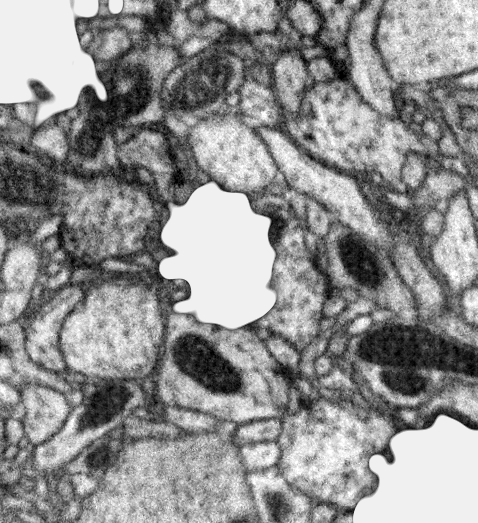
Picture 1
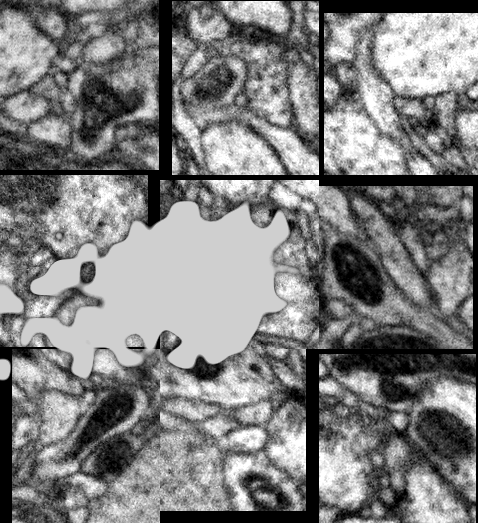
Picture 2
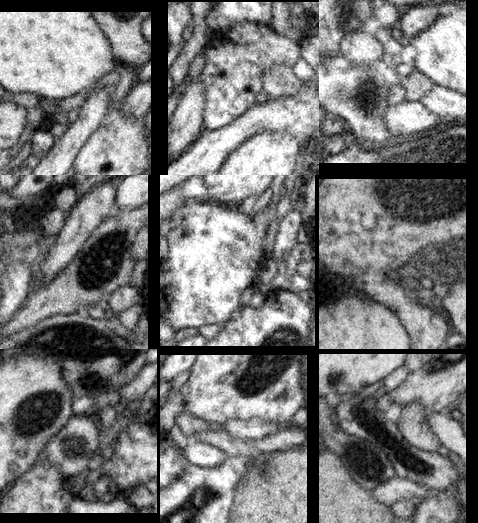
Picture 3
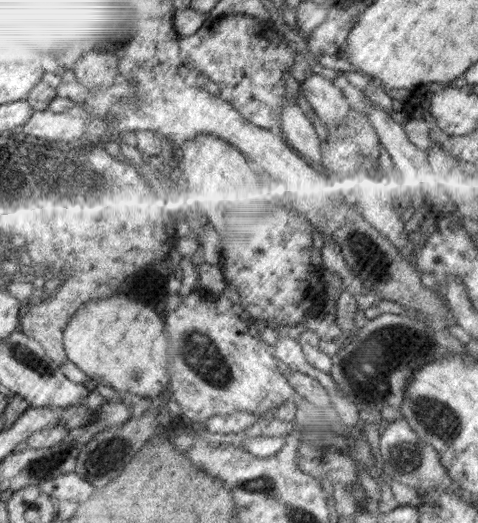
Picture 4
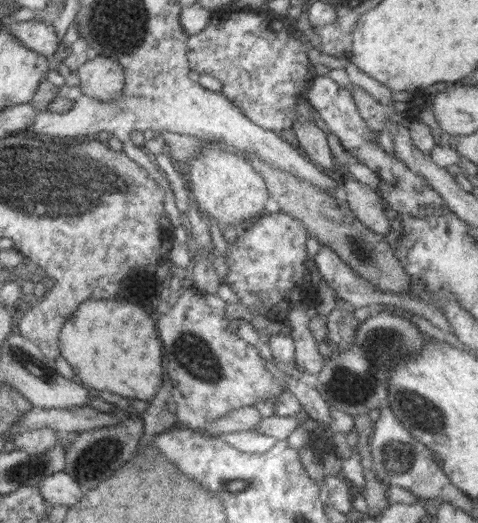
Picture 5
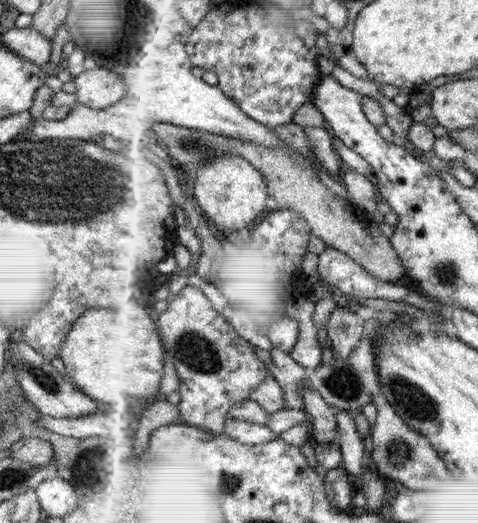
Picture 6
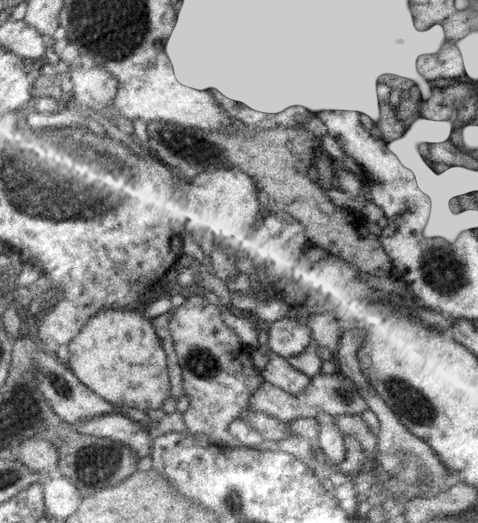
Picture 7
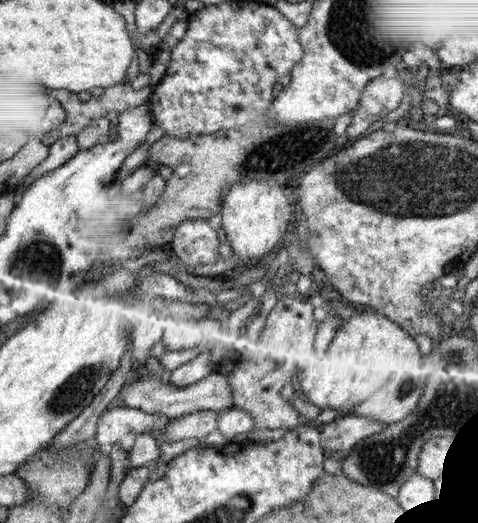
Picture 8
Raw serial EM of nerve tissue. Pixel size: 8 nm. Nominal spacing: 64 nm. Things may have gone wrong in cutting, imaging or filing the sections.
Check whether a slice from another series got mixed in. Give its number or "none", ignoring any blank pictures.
none

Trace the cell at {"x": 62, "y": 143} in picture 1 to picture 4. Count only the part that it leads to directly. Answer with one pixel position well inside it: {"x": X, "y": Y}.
{"x": 51, "y": 127}

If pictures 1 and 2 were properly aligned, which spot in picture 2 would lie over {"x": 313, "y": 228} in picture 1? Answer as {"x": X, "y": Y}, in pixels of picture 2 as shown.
{"x": 313, "y": 233}

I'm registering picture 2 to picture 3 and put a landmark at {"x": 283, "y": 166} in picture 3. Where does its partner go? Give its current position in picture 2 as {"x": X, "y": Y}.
{"x": 214, "y": 165}

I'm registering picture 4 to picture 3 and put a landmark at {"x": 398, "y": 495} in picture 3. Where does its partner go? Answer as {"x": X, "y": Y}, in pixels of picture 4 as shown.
{"x": 72, "y": 490}

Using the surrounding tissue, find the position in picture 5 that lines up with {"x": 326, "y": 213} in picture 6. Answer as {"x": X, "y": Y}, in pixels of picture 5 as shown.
{"x": 325, "y": 219}

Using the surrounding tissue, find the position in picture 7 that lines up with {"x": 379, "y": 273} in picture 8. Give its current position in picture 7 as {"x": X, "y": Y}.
{"x": 110, "y": 275}

